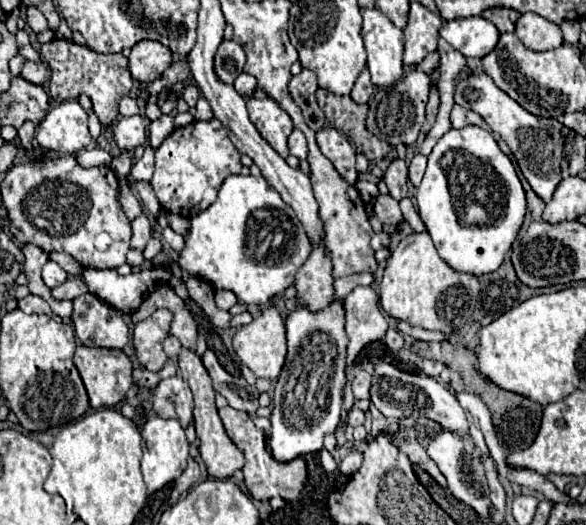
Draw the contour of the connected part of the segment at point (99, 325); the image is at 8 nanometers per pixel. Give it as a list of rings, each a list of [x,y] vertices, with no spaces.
[[[92,293],[74,299],[72,323],[76,337],[86,347],[122,349],[128,343],[128,327],[122,315]]]

